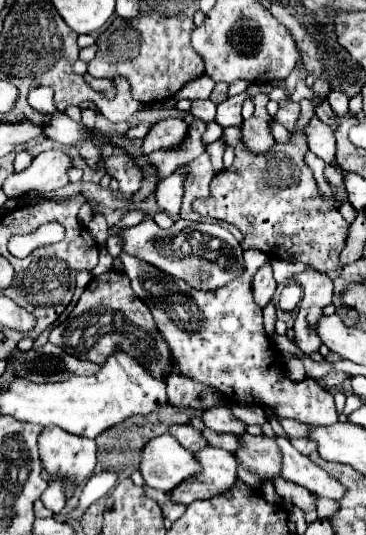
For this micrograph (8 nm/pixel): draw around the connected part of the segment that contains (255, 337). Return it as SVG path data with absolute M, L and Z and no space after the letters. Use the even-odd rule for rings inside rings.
M256 249L244 251L244 261L248 263L242 279L232 281L220 291L192 289L184 281L126 253L120 259L134 293L150 307L162 337L168 341L180 373L212 385L236 403L268 407L278 417L290 417L306 425L332 425L338 421L330 391L310 377L292 381L286 375L282 353L264 331L262 309L254 303L250 283L256 269L268 261L266 253Z

